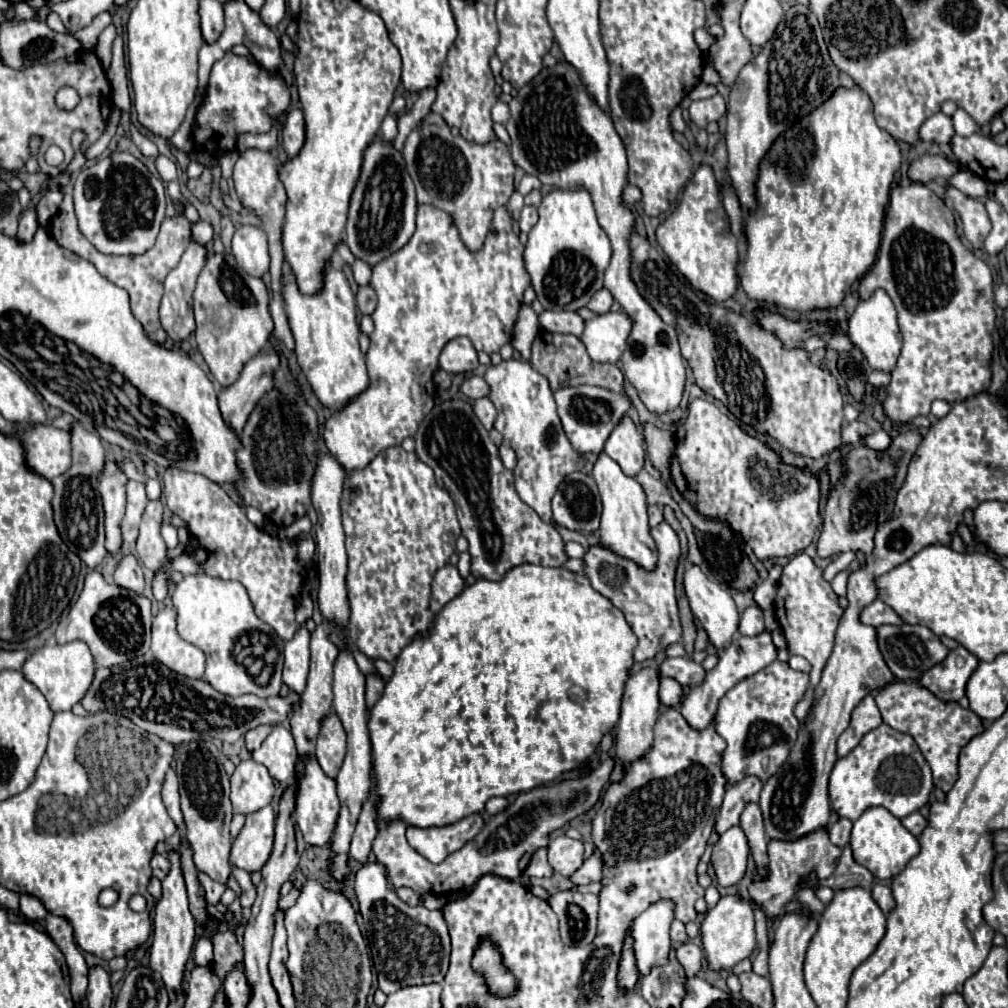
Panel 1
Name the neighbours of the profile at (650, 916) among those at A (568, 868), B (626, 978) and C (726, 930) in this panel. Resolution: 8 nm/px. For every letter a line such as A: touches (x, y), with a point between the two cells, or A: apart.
A: apart
B: touches (634, 953)
C: apart

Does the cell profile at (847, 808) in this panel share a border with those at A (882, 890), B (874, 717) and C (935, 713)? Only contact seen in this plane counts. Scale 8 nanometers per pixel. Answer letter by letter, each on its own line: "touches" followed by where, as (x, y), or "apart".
A: apart
B: touches (859, 741)
C: touches (916, 745)

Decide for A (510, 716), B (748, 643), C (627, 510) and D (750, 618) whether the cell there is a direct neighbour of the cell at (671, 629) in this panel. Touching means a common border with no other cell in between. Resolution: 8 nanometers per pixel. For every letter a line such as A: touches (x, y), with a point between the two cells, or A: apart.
A: touches (620, 611)
B: apart
C: touches (634, 561)
D: apart

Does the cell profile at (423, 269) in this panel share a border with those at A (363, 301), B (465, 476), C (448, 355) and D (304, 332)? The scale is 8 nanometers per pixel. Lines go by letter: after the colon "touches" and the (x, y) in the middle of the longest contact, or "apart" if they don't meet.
A: touches (377, 297)
B: touches (422, 420)
C: touches (453, 339)
D: touches (363, 391)

